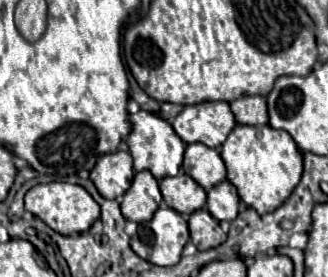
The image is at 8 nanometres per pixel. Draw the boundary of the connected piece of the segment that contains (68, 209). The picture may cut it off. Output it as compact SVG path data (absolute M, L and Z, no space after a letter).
M54 181L54 183L46 183L46 185L34 185L26 193L24 201L26 201L26 209L30 213L40 217L48 227L52 227L54 231L58 231L62 235L88 231L90 225L100 217L100 205L90 197L90 193L86 189L82 189L80 185L72 185L72 183Z

